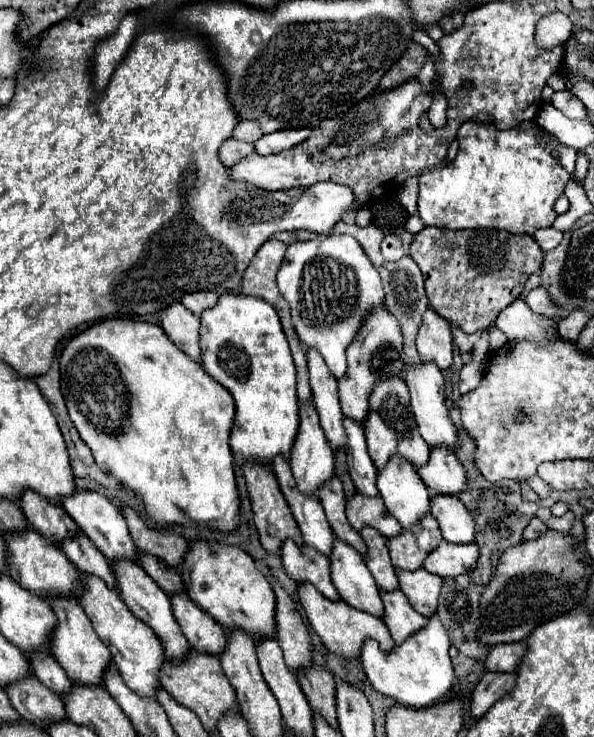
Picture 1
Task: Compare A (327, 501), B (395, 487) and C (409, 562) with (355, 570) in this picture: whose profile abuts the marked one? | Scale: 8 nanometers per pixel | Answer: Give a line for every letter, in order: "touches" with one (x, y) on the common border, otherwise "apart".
A: touches (350, 546)
B: apart
C: apart

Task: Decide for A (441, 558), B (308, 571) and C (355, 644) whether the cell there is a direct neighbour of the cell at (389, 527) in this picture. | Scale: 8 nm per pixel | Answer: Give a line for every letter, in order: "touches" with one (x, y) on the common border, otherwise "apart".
A: apart
B: apart
C: apart

